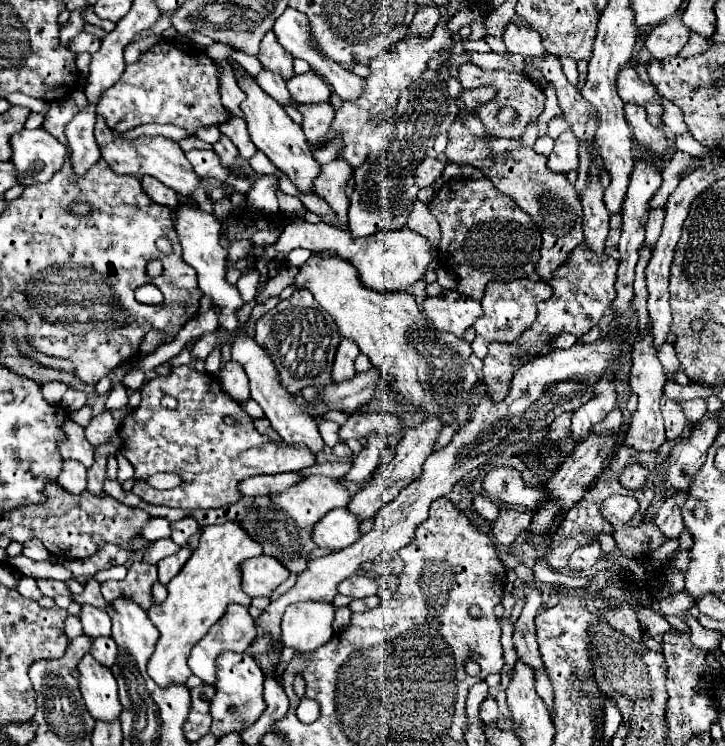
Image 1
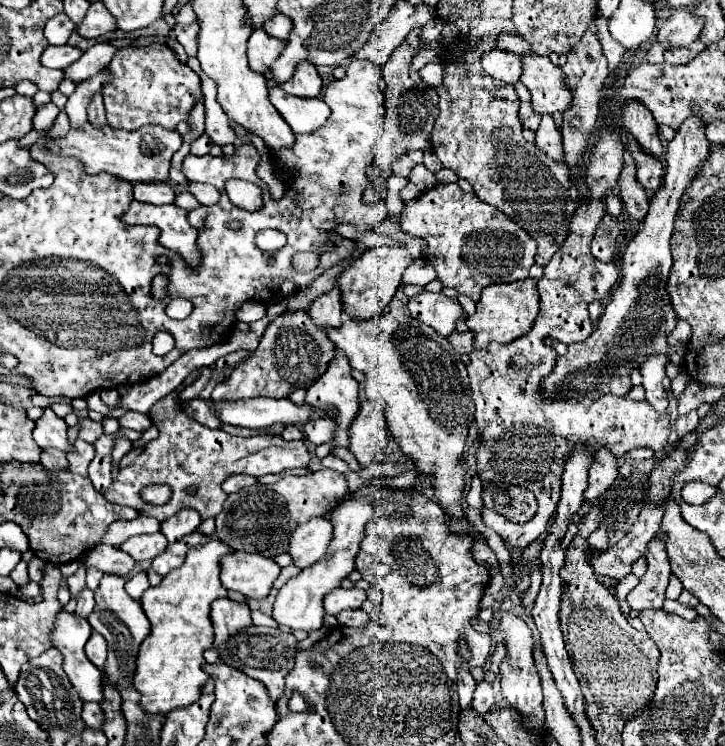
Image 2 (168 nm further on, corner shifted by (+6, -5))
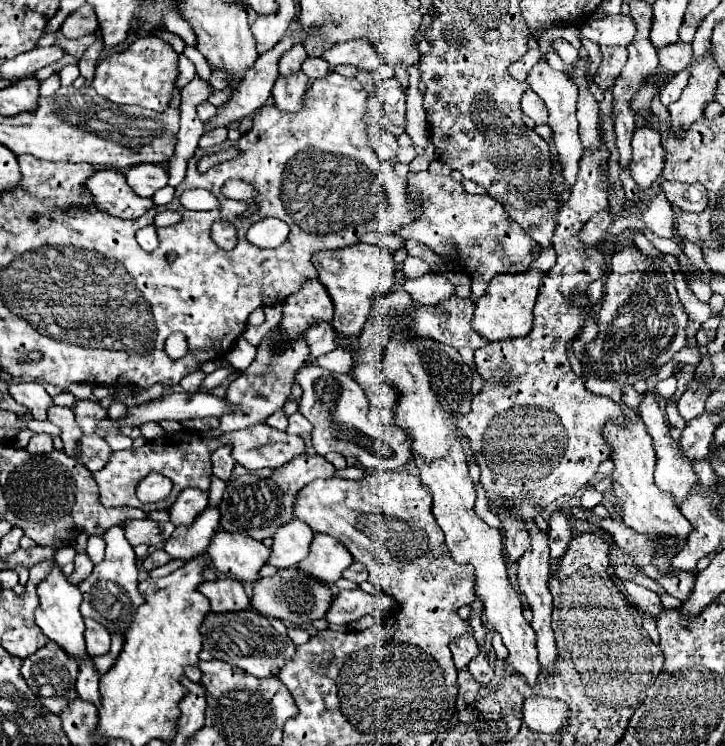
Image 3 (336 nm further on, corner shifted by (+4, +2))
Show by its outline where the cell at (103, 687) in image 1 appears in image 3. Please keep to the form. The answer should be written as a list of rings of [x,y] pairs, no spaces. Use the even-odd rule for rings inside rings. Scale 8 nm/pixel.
[[[55,562],[51,568],[51,574],[47,574],[39,584],[37,584],[37,596],[39,596],[39,606],[35,610],[35,622],[37,626],[43,630],[43,634],[57,642],[59,646],[65,648],[65,652],[69,652],[77,662],[83,662],[87,658],[87,650],[85,650],[85,640],[83,640],[83,632],[85,632],[85,624],[83,624],[83,616],[79,612],[81,606],[81,592],[77,586],[73,586],[67,576],[61,572],[59,564]]]

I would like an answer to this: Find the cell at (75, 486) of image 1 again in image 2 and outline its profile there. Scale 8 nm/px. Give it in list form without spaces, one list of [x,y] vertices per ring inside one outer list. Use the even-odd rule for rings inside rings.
[[[45,449],[41,453],[41,465],[47,471],[63,471],[63,469],[69,469],[67,455],[63,451],[59,451],[59,449]]]

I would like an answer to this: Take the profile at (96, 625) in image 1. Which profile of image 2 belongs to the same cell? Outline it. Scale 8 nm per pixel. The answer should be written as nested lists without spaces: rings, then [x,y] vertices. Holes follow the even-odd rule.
[[[85,589],[79,593],[79,601],[77,601],[77,609],[75,609],[75,615],[87,619],[91,615],[91,609],[95,609],[95,597],[93,597],[93,591]]]

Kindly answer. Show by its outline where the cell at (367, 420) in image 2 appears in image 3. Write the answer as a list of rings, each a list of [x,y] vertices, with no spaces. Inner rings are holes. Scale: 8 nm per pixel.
[[[395,284],[393,290],[379,294],[375,298],[371,314],[359,336],[359,350],[357,350],[359,360],[353,366],[353,378],[365,390],[365,394],[371,402],[369,418],[385,418],[385,424],[391,424],[395,418],[393,408],[399,400],[399,390],[391,382],[385,382],[385,378],[381,378],[381,362],[385,356],[387,340],[389,338],[405,340],[411,336],[419,336],[419,338],[431,338],[435,342],[441,342],[441,344],[447,344],[453,348],[469,346],[469,348],[477,350],[481,346],[487,346],[489,340],[481,338],[481,334],[477,334],[471,328],[473,310],[475,310],[475,302],[467,300],[467,298],[459,298],[457,294],[453,294],[453,298],[447,298],[445,302],[441,302],[441,306],[421,306],[419,302],[413,302],[413,298],[409,298],[409,294],[405,294],[401,284]]]

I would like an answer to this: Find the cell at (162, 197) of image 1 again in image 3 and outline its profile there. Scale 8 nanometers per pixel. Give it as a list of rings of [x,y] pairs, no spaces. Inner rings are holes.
[[[133,166],[125,176],[129,188],[141,198],[151,198],[159,188],[167,186],[167,172],[163,166]]]

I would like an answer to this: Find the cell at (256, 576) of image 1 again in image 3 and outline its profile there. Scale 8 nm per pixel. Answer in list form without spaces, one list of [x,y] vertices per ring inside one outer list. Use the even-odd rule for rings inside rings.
[[[217,530],[207,546],[207,556],[217,572],[235,580],[255,582],[259,578],[259,568],[269,558],[269,548],[245,534]]]

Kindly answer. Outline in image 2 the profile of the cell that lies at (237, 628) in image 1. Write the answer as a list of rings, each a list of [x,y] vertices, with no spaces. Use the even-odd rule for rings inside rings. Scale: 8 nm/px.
[[[217,599],[211,605],[211,621],[215,629],[215,639],[211,649],[207,649],[203,656],[206,662],[216,663],[220,660],[221,647],[229,641],[229,637],[251,625],[249,607],[231,599]]]

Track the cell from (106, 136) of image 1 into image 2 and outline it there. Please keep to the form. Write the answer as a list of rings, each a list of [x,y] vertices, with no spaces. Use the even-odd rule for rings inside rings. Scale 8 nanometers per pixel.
[[[97,93],[89,105],[89,121],[91,125],[97,125],[99,129],[103,129],[107,125],[105,121],[105,107],[103,107],[103,97],[101,93]]]

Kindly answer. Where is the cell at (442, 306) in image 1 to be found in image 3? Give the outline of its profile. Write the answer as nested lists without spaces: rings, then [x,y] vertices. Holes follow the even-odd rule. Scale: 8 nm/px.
[[[429,270],[427,274],[423,274],[421,278],[415,278],[415,280],[405,278],[403,288],[409,292],[409,296],[415,302],[427,304],[427,306],[435,306],[435,304],[447,300],[455,292],[455,286],[437,270]]]

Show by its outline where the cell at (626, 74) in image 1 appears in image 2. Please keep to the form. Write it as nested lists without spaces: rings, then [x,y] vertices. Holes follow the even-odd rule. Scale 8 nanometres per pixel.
[[[627,101],[621,109],[621,121],[623,127],[635,135],[637,143],[651,155],[659,157],[663,153],[663,143],[659,139],[659,123],[655,117],[651,117],[649,109],[643,109],[639,101]]]

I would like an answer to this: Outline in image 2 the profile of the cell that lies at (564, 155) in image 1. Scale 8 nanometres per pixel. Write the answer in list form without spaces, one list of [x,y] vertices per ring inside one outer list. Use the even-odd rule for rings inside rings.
[[[543,115],[541,117],[541,127],[535,133],[535,145],[539,151],[547,153],[547,157],[551,157],[553,161],[563,161],[563,147],[561,147],[561,133],[553,121],[553,115]]]

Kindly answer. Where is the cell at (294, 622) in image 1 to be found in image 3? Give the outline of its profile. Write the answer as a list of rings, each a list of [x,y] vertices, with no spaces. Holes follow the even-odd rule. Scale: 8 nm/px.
[[[319,534],[313,538],[313,546],[309,546],[309,554],[305,560],[299,562],[299,568],[305,574],[333,586],[333,582],[341,578],[341,572],[351,562],[353,556],[341,542],[337,542],[333,536]]]

